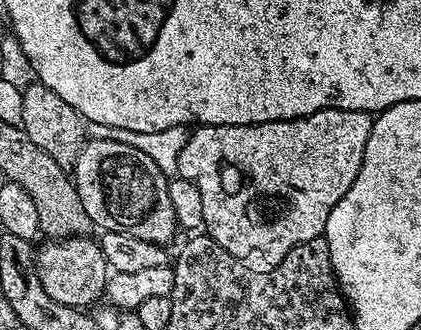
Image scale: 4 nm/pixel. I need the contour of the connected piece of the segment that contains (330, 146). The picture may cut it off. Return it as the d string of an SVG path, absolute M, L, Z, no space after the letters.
M324 108L294 120L243 126L202 124L190 131L187 146L179 154L177 176L198 187L203 200L203 228L210 238L253 272L269 272L278 268L295 246L325 235L331 210L351 190L359 166L363 166L363 150L367 150L373 122L374 117L367 112Z

